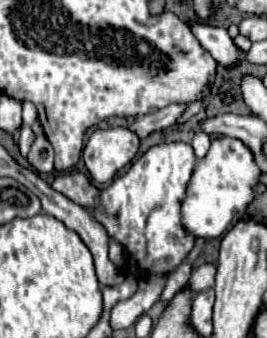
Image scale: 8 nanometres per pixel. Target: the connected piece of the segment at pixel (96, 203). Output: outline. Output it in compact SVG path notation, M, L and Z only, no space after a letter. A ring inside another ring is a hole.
M173 141L151 147L125 175L115 177L107 189L95 189L89 177L81 171L57 175L53 189L89 209L105 227L107 235L125 247L127 257L133 257L133 269L141 277L163 275L177 269L195 245L195 237L181 225L181 205L195 163L197 157L193 147Z

